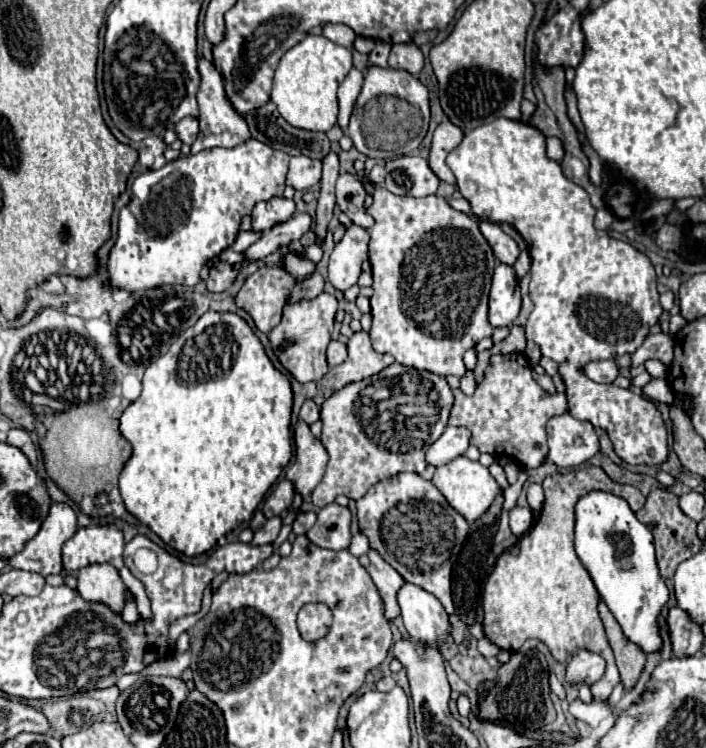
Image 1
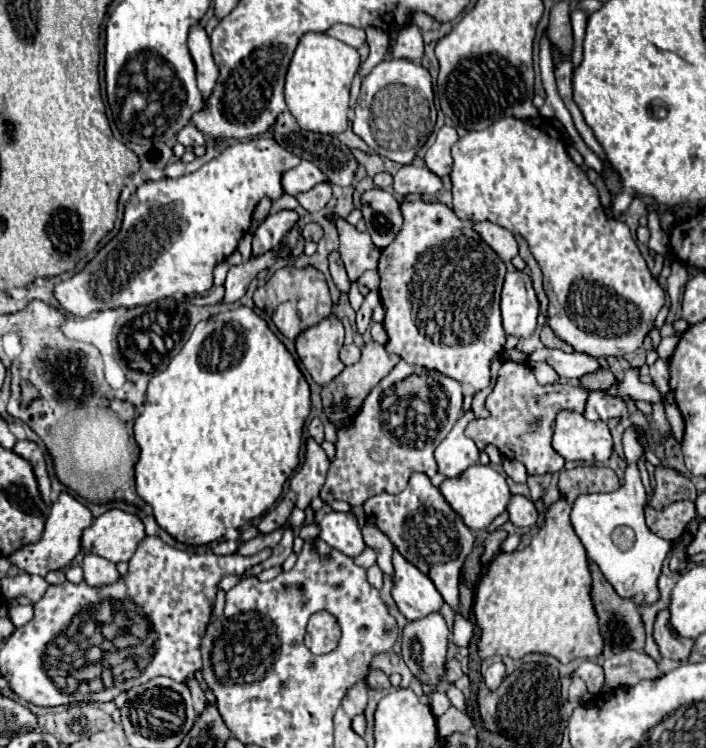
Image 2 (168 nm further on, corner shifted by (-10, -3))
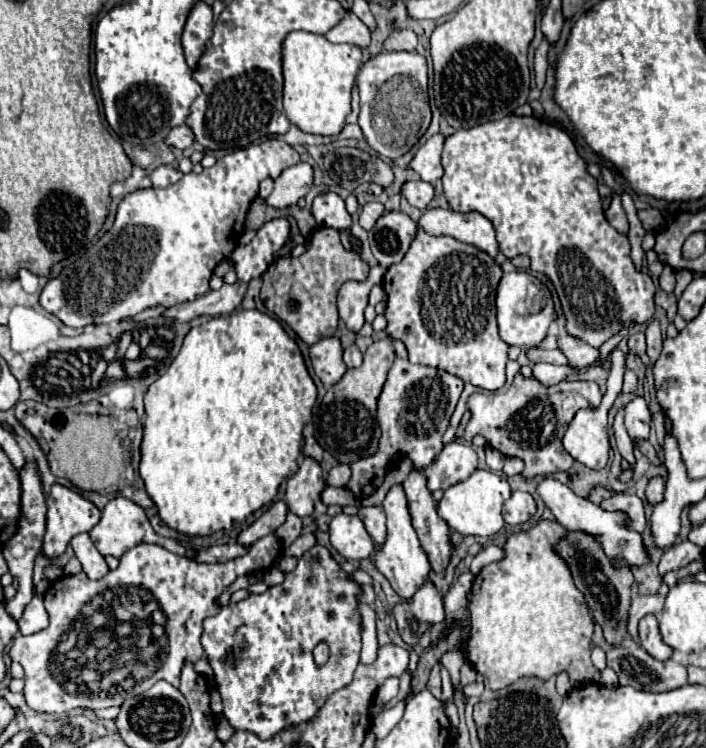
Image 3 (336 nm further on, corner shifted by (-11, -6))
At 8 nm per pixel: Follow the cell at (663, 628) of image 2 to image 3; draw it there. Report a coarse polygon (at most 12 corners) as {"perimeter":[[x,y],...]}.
{"perimeter":[[655,615],[639,621],[639,643],[655,659],[667,661],[673,649],[659,635]]}

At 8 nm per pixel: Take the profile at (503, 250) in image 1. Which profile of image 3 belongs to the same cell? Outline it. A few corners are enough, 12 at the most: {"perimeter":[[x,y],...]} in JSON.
{"perimeter":[[427,209],[417,223],[429,235],[499,253],[493,223],[475,211]]}

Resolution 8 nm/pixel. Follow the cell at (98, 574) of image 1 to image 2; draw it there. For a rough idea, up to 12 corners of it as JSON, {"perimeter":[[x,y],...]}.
{"perimeter":[[84,556],[84,582],[94,588],[122,578],[106,558]]}

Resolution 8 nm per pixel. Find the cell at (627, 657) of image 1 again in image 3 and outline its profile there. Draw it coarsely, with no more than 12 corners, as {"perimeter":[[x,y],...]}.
{"perimeter":[[567,531],[567,563],[611,645],[625,623],[633,573],[613,565],[593,535]]}

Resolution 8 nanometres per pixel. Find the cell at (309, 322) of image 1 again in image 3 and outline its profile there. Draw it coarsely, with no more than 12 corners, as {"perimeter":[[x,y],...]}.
{"perimeter":[[325,337],[309,349],[315,375],[329,389],[347,371],[341,341]]}

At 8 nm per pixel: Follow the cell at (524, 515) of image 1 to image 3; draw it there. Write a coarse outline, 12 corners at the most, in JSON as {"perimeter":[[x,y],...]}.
{"perimeter":[[515,491],[503,505],[509,525],[527,523],[535,515],[529,493]]}

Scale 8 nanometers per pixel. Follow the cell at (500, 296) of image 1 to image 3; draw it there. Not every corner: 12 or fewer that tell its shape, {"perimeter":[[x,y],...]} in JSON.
{"perimeter":[[525,271],[497,287],[499,335],[539,345],[557,319],[551,291]]}

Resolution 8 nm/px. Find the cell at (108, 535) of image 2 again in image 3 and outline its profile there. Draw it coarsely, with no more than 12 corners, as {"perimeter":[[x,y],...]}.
{"perimeter":[[123,495],[89,531],[101,555],[121,557],[139,543],[191,555],[157,535],[145,511]]}

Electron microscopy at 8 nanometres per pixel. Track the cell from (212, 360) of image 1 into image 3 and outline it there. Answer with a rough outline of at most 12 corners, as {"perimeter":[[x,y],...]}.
{"perimeter":[[257,309],[145,393],[141,477],[185,535],[297,471],[317,387]]}

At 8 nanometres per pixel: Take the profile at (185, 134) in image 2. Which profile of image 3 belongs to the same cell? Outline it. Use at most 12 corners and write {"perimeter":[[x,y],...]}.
{"perimeter":[[187,125],[173,127],[165,139],[169,147],[193,145],[193,131]]}

